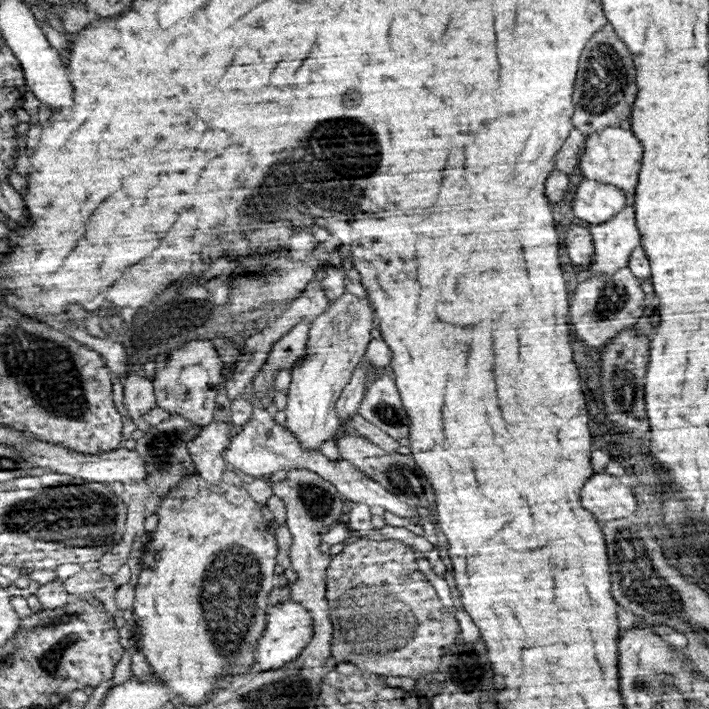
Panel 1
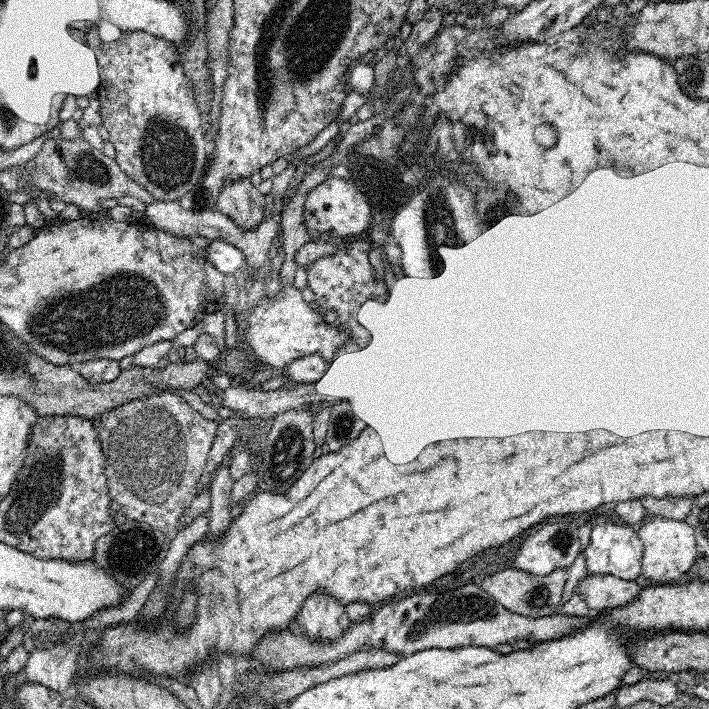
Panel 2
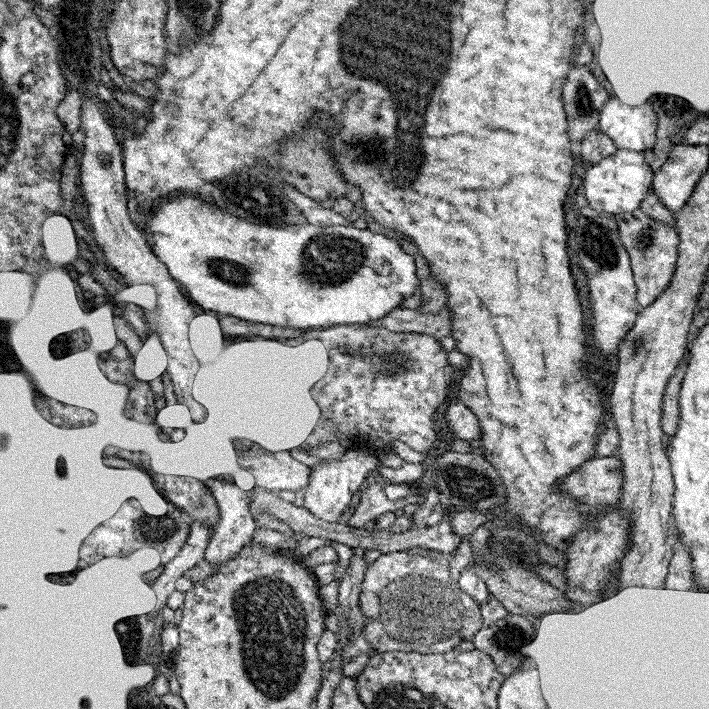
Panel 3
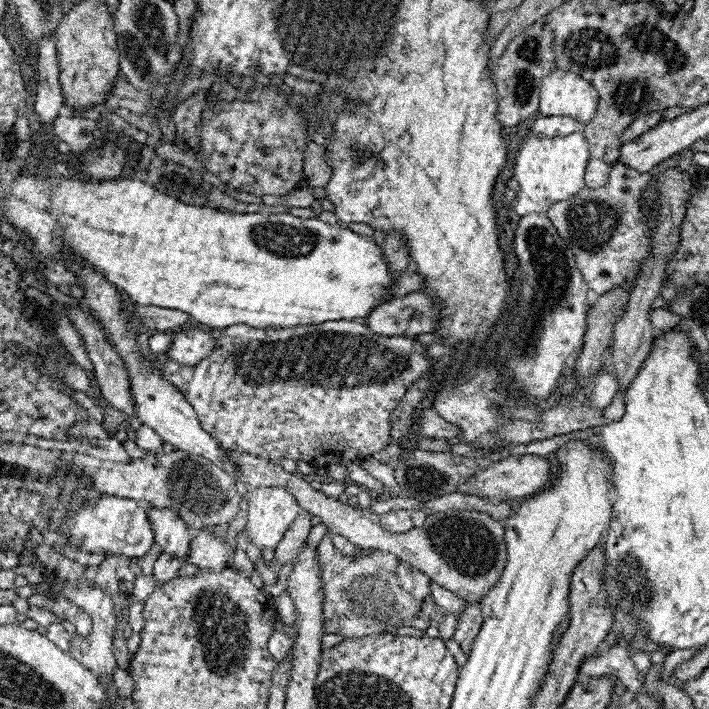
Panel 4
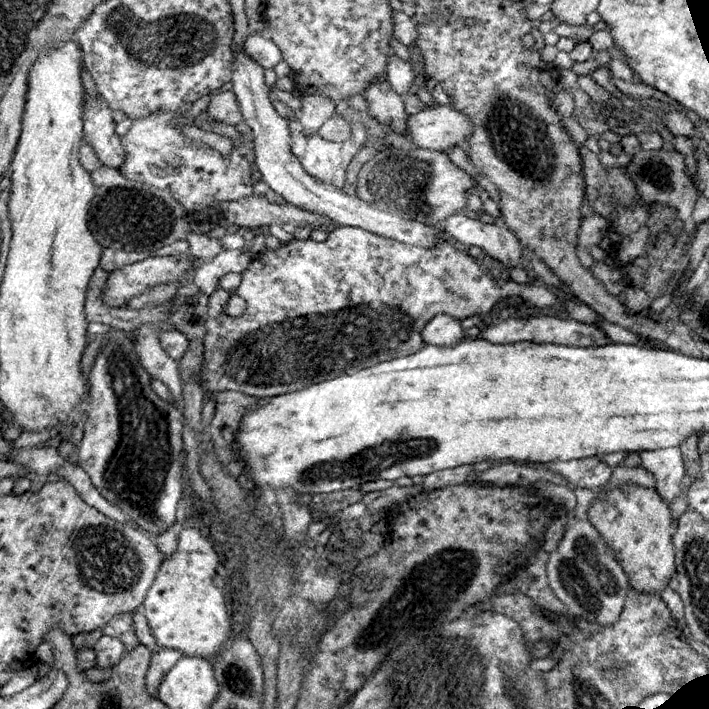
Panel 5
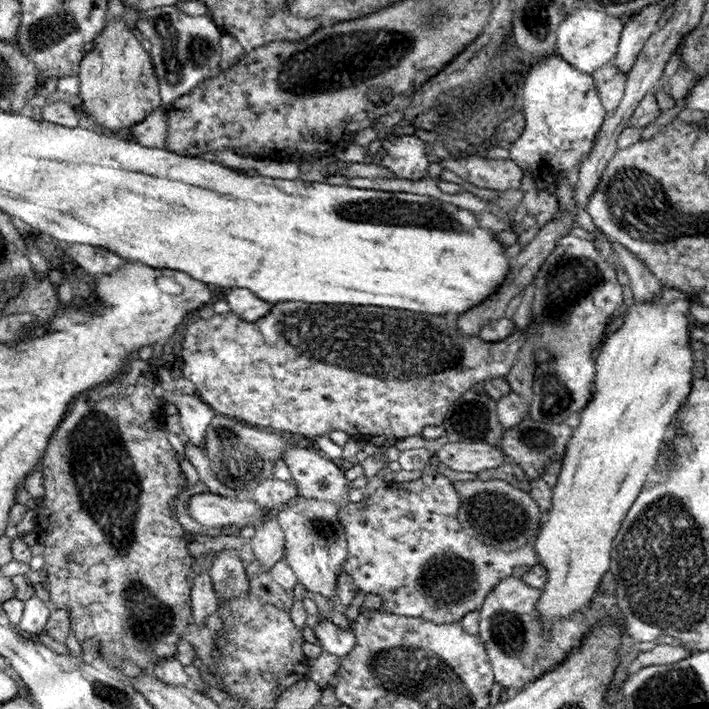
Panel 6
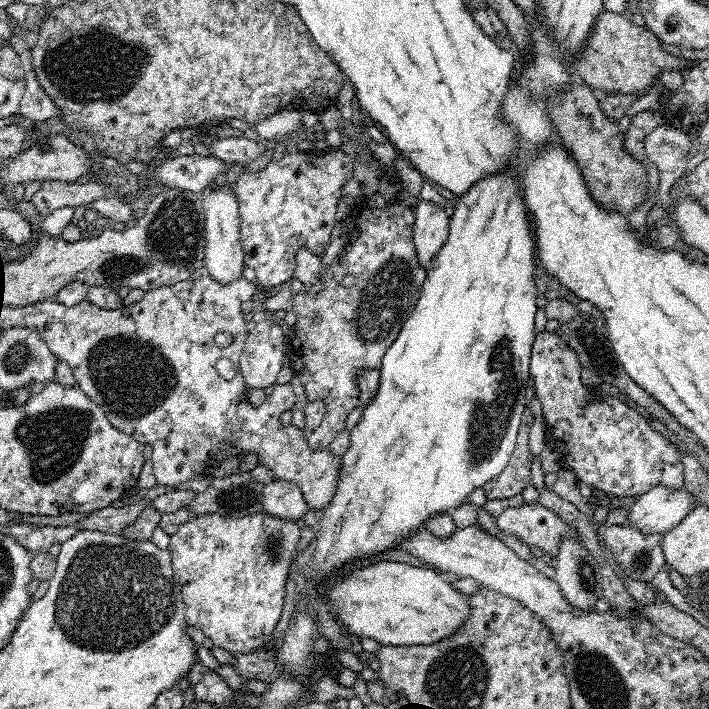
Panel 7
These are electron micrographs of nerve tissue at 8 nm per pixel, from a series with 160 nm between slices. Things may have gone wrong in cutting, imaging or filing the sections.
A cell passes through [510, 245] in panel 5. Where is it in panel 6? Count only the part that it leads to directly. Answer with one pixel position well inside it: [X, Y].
[195, 415]

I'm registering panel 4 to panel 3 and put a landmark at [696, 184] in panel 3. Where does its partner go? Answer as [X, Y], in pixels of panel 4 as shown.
[642, 173]

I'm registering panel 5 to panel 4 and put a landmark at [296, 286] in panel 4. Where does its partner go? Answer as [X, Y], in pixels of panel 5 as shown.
[373, 408]

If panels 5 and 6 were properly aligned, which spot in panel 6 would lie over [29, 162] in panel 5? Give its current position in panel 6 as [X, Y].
[580, 600]

